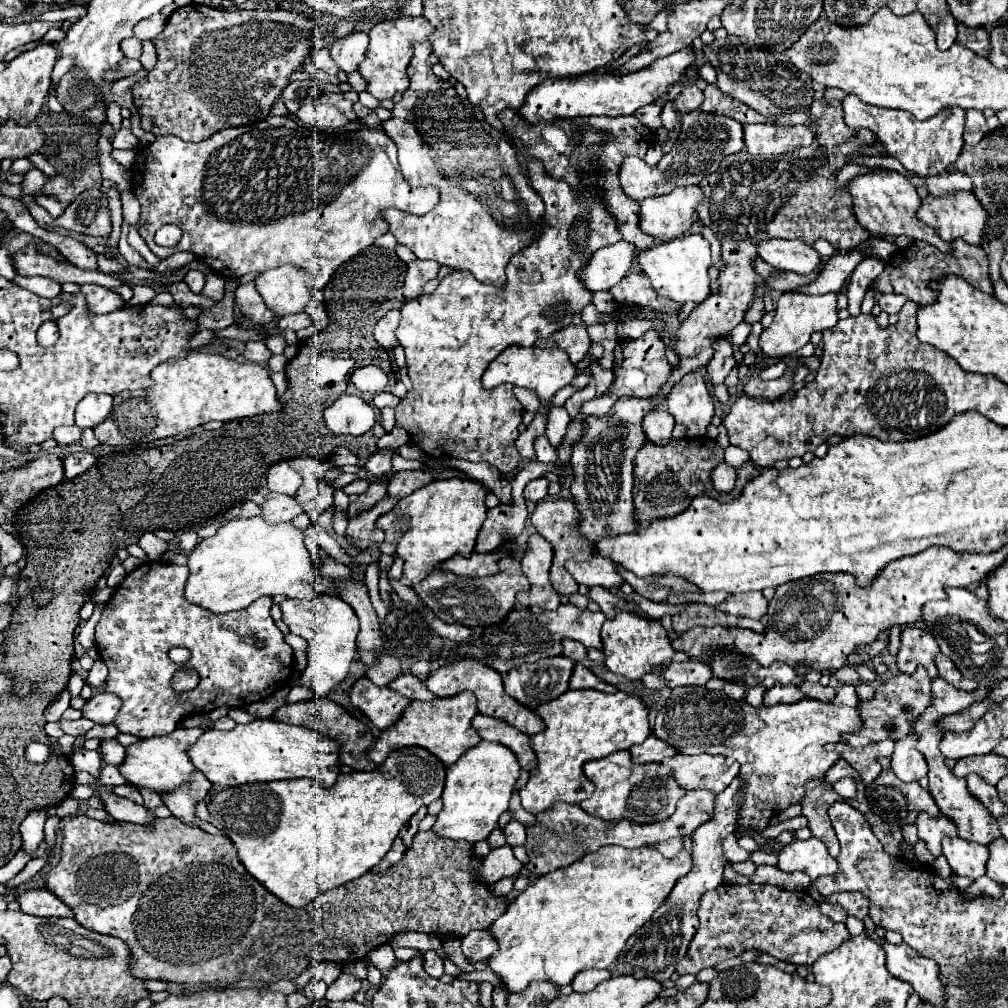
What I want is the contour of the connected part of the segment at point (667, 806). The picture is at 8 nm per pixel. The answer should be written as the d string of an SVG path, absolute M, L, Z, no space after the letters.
M627 750L613 752L601 760L591 760L583 766L585 776L595 784L595 792L591 798L581 802L581 808L601 820L633 820L633 822L657 822L667 818L677 800L683 796L683 790L673 782L669 768L663 764L649 766L633 766Z

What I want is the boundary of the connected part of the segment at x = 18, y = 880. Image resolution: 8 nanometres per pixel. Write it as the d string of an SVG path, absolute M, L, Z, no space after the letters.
M48 854L46 857L43 857L41 859L31 859L25 866L19 874L4 885L7 886L10 889L14 889L18 887L20 884L30 880L37 872L39 872L42 867L45 865L45 862L47 862L48 858L51 854Z

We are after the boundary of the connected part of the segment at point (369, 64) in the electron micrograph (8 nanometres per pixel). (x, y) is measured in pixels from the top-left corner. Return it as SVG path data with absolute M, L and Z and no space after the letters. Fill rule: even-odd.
M397 16L393 20L381 20L369 30L369 48L365 52L365 60L359 64L361 76L367 80L367 92L377 100L393 98L395 94L403 94L409 88L407 80L407 64L413 56L413 42L425 42L435 28L423 16Z

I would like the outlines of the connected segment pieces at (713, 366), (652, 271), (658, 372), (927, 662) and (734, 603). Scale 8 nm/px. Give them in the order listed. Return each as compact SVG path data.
M727 336L713 342L713 356L707 364L707 372L709 372L709 378L713 384L721 384L725 380L725 376L729 374L729 370L737 364L733 360L733 348L731 346L733 344Z
M701 234L679 236L671 242L657 244L653 248L639 252L639 266L643 274L651 280L657 294L663 298L671 298L679 304L685 304L685 302L699 304L709 298L711 280L709 280L707 268L711 266L711 250L709 250L709 242Z
M647 330L639 340L617 340L617 344L621 346L621 366L619 368L613 368L613 374L615 374L615 380L613 380L613 386L607 394L603 396L595 396L593 400L585 402L581 406L581 412L579 416L569 424L567 428L567 436L563 440L563 446L557 450L557 456L559 460L565 464L569 462L569 456L571 456L571 444L581 436L581 424L583 424L583 416L605 416L611 406L617 402L617 398L621 396L639 396L639 398L649 398L649 396L655 396L659 392L659 388L667 382L669 374L671 374L671 366L667 362L667 354L665 354L665 342L663 338L659 336L659 332L655 330Z
M903 628L901 646L897 654L897 668L903 674L911 674L919 664L925 666L931 678L939 676L937 666L933 662L935 654L939 654L939 646L935 638L927 630L919 628Z
M743 592L737 596L731 594L731 596L727 596L725 602L717 604L717 610L759 620L763 614L767 614L767 600L761 592Z

